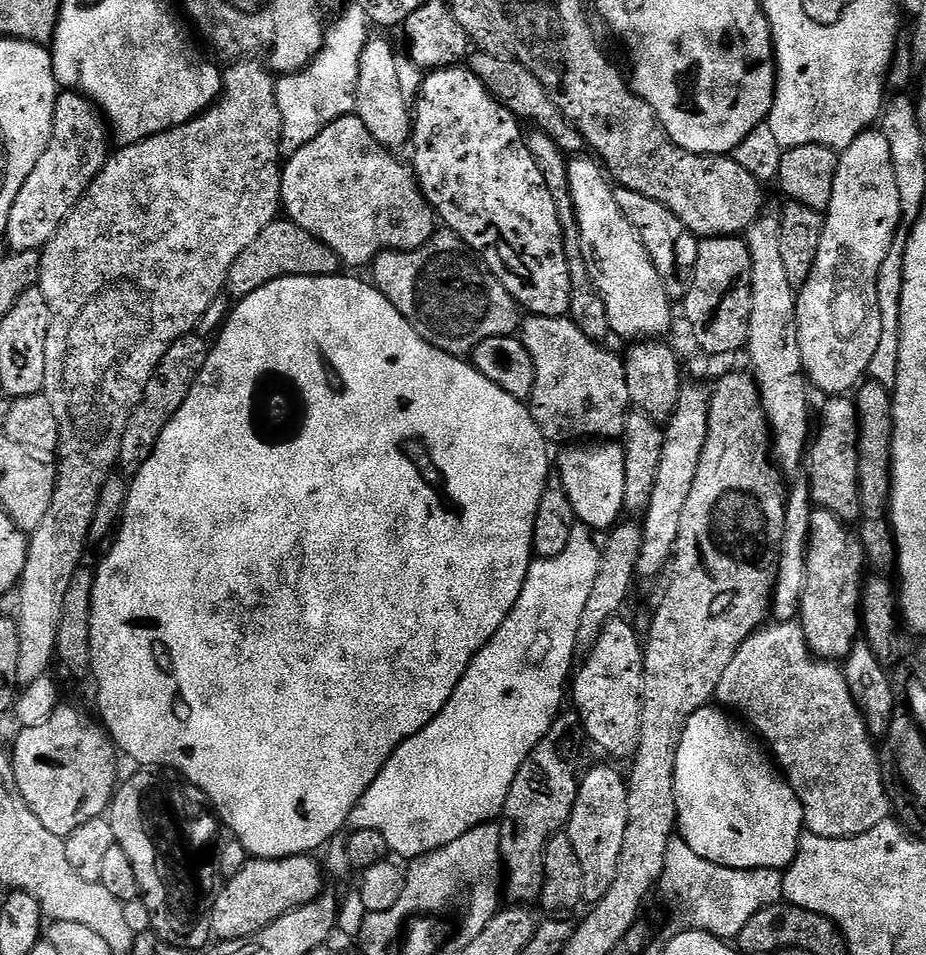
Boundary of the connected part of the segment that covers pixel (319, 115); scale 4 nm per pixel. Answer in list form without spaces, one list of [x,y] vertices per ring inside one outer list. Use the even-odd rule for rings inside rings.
[[[353,3],[348,16],[336,20],[336,29],[324,38],[324,46],[308,67],[300,72],[284,74],[276,80],[278,110],[282,114],[284,131],[282,148],[285,153],[298,151],[306,142],[318,138],[318,134],[339,116],[350,116],[356,111],[356,87],[358,86],[359,60],[363,48],[369,42],[370,21],[362,6]]]

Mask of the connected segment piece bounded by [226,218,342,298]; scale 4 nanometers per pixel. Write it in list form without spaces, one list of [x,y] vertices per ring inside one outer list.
[[[277,218],[272,221],[238,258],[234,258],[234,266],[228,271],[228,283],[226,292],[229,297],[243,298],[254,294],[262,286],[266,286],[272,280],[281,280],[287,276],[335,276],[341,271],[342,265],[338,254],[330,250],[318,238],[306,234],[291,220]]]

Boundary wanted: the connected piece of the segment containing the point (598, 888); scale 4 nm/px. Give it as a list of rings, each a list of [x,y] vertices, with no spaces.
[[[600,764],[583,773],[576,789],[572,817],[568,819],[566,833],[573,844],[584,874],[583,899],[600,900],[610,890],[620,865],[622,842],[628,825],[628,786],[623,775]]]

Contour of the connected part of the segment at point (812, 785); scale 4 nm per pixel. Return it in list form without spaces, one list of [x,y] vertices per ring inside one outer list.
[[[796,620],[761,627],[744,640],[726,666],[716,698],[725,709],[741,712],[755,733],[768,742],[770,752],[772,747],[771,755],[795,790],[804,811],[805,829],[811,835],[841,840],[866,834],[892,814],[881,777],[882,760],[873,737],[863,726],[863,716],[846,685],[843,669],[813,656],[806,646],[801,647],[799,656],[796,644],[803,637]]]

